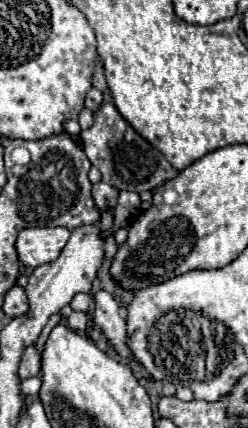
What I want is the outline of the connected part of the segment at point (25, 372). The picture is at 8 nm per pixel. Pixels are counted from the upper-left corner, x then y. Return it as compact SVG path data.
M29 346L25 348L21 364L19 364L19 378L25 380L31 376L39 376L39 372L41 372L41 354L37 352L35 346Z

